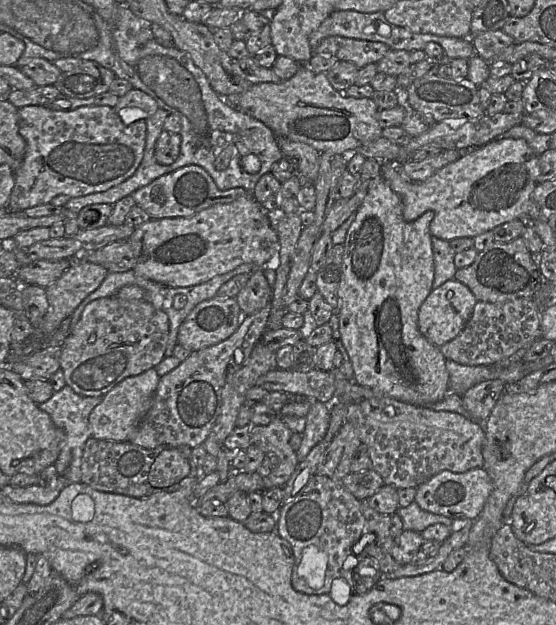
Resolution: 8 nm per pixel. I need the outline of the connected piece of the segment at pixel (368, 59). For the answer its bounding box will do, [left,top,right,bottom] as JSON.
[314,36,390,69]

